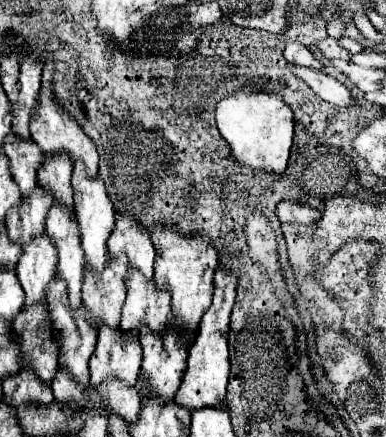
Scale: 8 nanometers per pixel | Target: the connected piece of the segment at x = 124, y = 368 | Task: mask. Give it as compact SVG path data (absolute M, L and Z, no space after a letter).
M100 326L98 344L90 358L90 386L100 386L108 378L116 378L134 386L140 376L140 344L138 338L112 338L112 330Z

